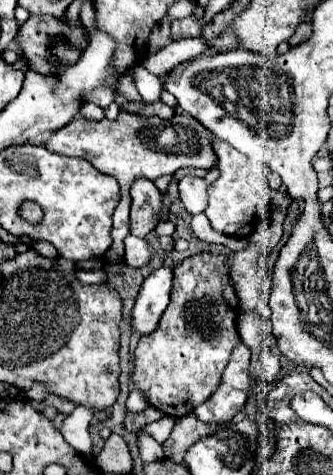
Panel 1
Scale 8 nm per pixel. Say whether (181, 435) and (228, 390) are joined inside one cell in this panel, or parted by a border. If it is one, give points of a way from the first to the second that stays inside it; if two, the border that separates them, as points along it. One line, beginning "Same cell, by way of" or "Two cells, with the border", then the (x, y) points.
Two cells, with the border (193, 412), (201, 421), (204, 421), (205, 423), (217, 422), (225, 424)

